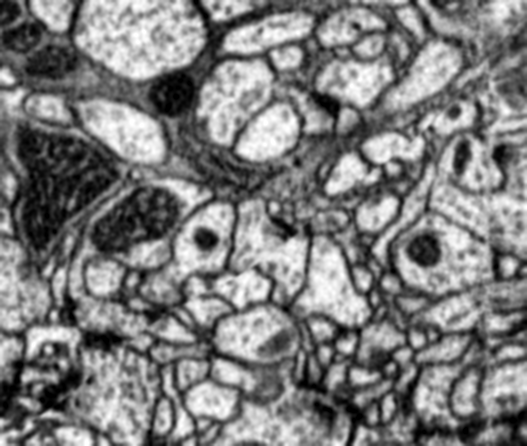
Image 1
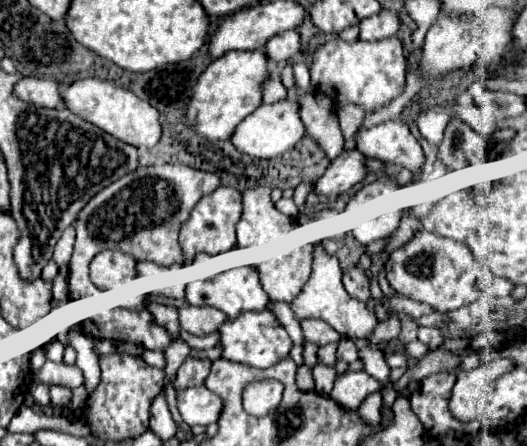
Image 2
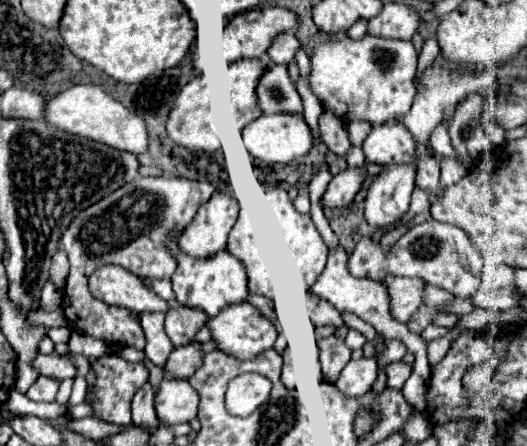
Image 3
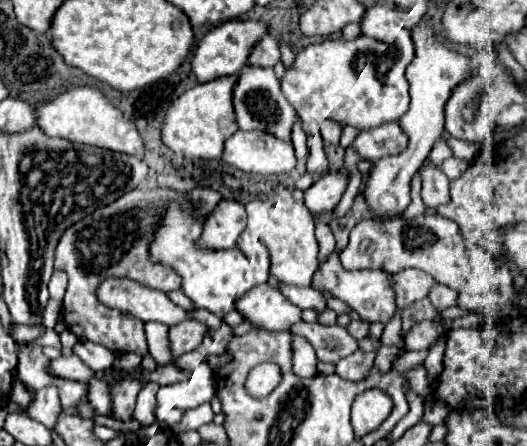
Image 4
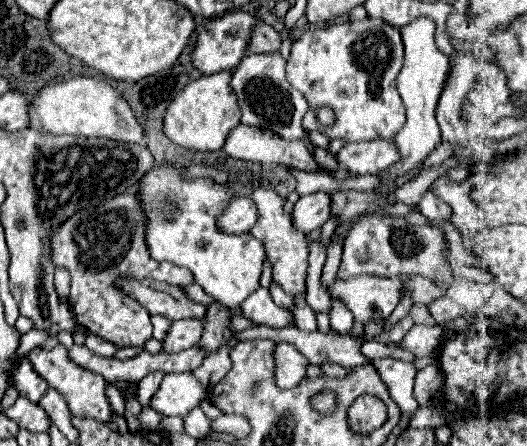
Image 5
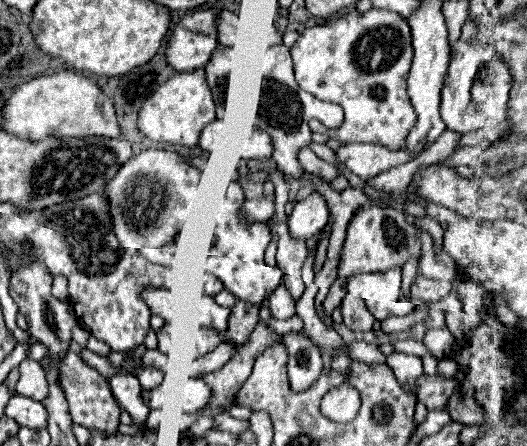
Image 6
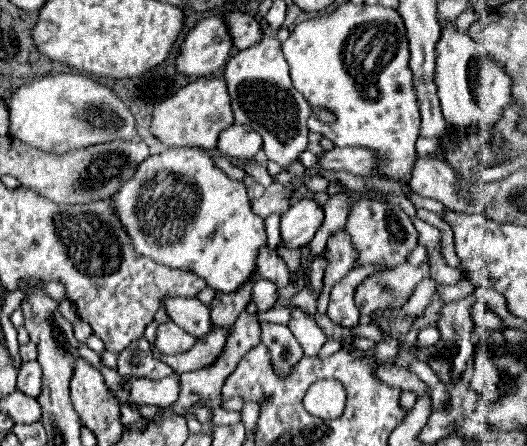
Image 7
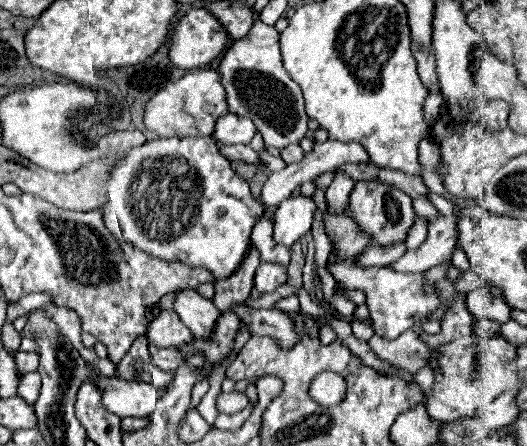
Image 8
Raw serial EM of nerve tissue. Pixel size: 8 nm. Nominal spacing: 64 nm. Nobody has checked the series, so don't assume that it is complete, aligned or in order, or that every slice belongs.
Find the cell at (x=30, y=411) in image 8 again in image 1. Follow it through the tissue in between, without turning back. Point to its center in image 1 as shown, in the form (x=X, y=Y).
(x=73, y=438)

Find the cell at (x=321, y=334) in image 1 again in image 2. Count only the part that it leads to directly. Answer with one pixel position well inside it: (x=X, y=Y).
(x=319, y=332)

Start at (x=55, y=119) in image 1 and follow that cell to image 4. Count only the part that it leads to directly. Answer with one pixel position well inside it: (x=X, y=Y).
(x=12, y=116)

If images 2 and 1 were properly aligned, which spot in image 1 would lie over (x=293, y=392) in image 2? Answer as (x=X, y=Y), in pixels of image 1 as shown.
(x=297, y=382)

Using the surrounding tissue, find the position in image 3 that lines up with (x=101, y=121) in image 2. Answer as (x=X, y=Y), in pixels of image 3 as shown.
(x=95, y=133)

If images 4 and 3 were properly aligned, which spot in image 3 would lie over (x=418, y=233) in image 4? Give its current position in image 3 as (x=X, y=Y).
(x=423, y=239)

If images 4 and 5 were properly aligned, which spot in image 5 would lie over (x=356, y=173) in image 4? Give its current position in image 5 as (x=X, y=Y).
(x=350, y=182)

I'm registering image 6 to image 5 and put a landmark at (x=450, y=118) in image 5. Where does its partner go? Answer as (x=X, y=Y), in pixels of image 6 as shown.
(x=452, y=117)

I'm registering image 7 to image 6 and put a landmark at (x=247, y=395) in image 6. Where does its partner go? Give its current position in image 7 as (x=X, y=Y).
(x=228, y=391)

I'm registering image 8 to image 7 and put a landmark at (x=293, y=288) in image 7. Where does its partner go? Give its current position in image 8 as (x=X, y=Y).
(x=292, y=278)

